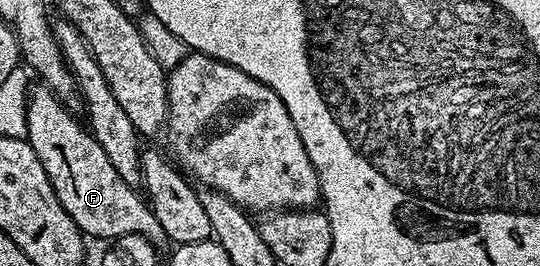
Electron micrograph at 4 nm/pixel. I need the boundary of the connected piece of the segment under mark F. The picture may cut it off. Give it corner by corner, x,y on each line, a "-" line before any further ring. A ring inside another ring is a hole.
36,86
29,91
26,139
34,154
38,154
38,162
42,162
42,170
46,170
46,178
50,178
50,186
54,186
54,194
58,194
58,202
62,202
66,214
74,218
88,238
142,234
150,238
152,244
163,245
164,231
158,226
158,218
154,218
145,197
118,178
118,170
114,170
91,131
72,116
75,115
50,89

